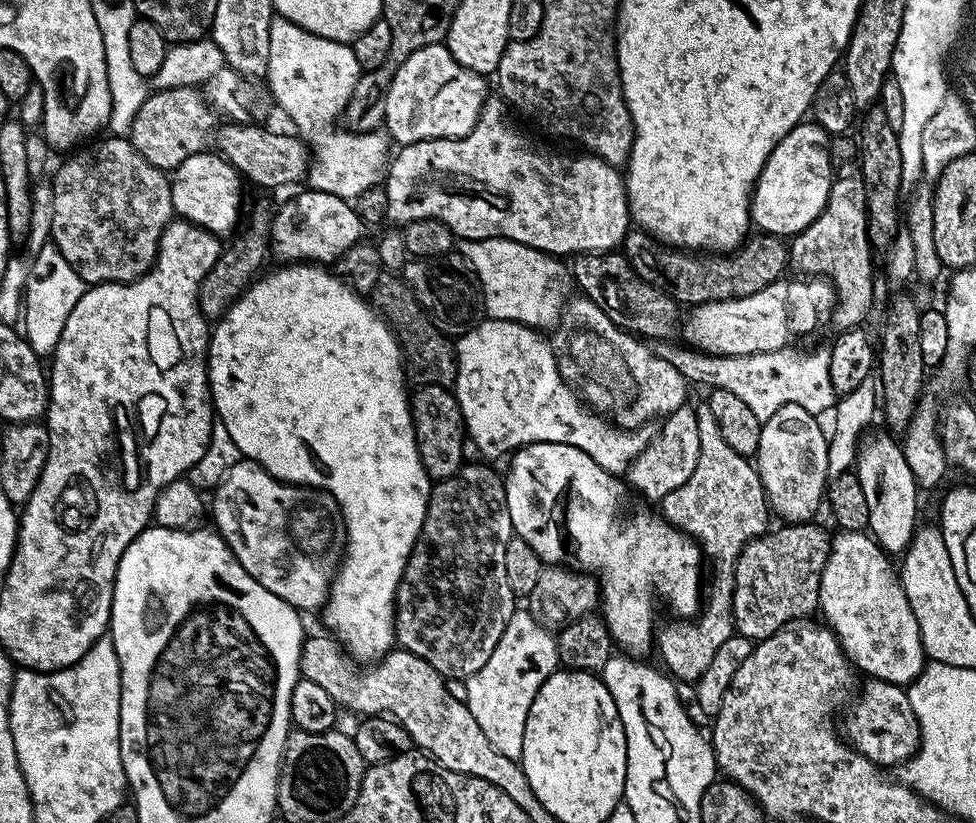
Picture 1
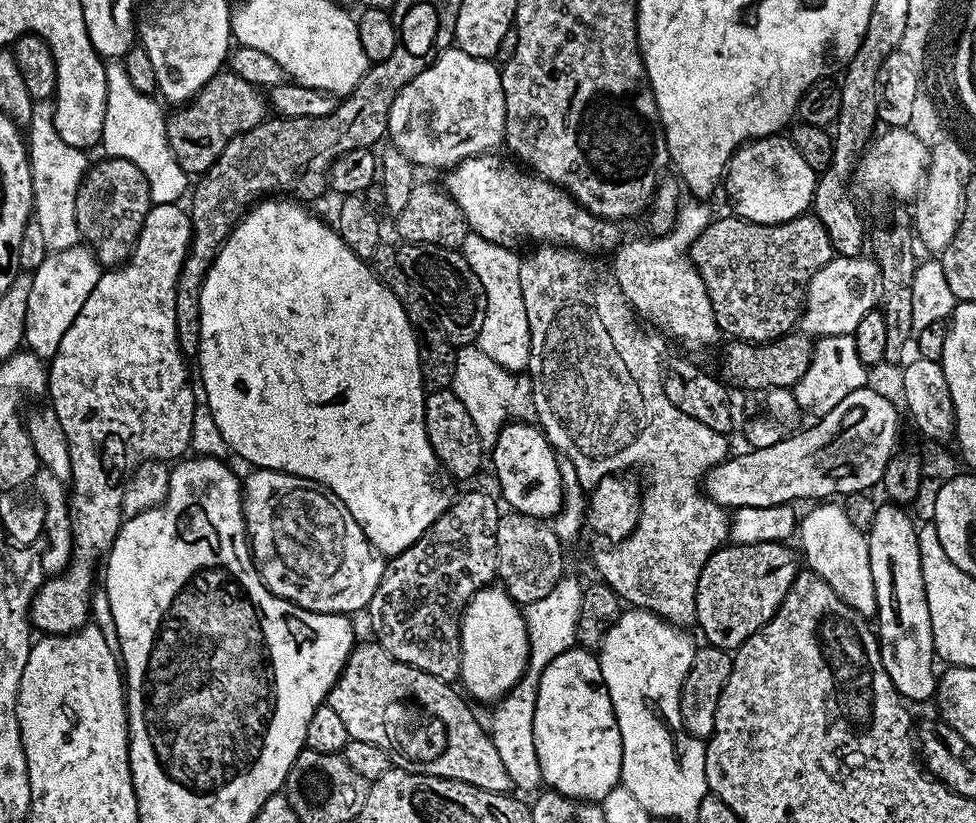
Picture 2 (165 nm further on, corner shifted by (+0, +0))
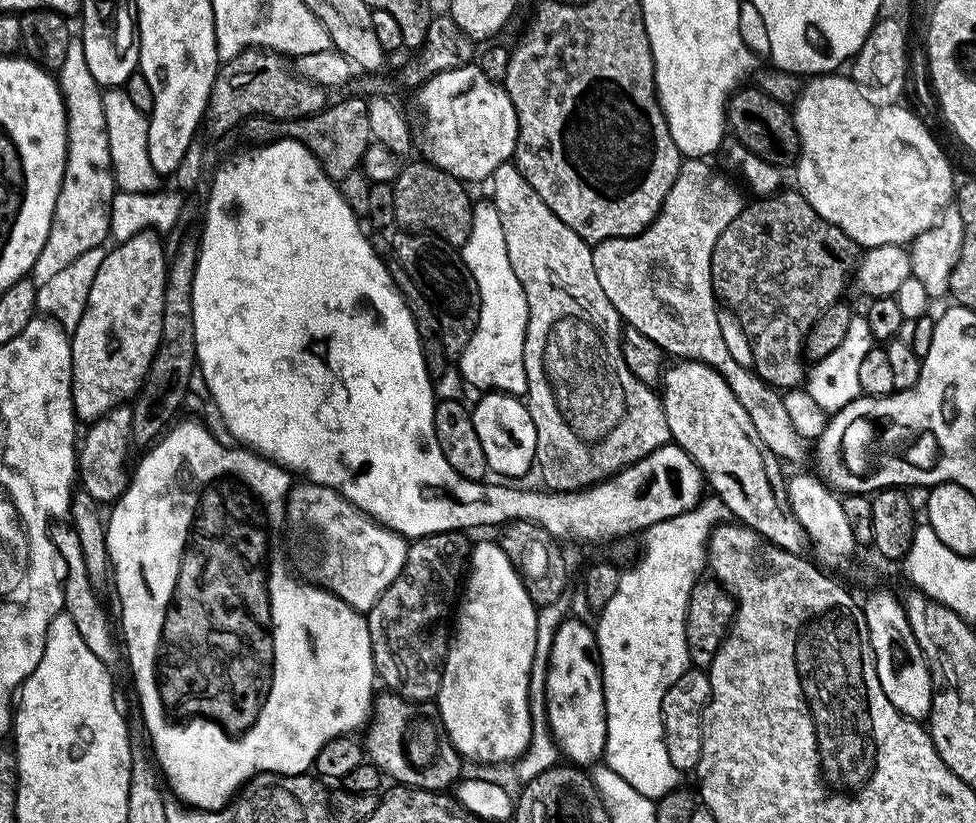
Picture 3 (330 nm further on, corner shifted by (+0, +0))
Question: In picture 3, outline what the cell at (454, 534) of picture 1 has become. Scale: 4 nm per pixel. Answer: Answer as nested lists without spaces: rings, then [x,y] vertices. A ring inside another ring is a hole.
[[[463,531],[435,532],[429,536],[413,539],[408,545],[404,568],[390,582],[390,586],[374,602],[374,606],[367,612],[366,619],[370,630],[372,643],[372,657],[376,663],[379,675],[389,689],[400,690],[407,700],[428,702],[440,689],[440,676],[444,672],[444,659],[448,657],[450,643],[450,621],[454,616],[454,604],[448,599],[455,597],[458,585],[462,580],[462,573],[470,560],[470,540]]]

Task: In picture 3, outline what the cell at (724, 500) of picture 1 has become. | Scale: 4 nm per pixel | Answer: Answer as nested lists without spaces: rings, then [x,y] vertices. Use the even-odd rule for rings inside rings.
[[[509,162],[498,166],[498,170],[494,170],[494,174],[490,178],[491,184],[490,199],[498,210],[498,218],[502,218],[502,234],[506,238],[506,254],[510,254],[510,266],[514,266],[514,274],[518,274],[518,282],[522,282],[522,290],[526,294],[528,321],[526,322],[526,342],[524,343],[524,369],[528,383],[526,403],[530,410],[530,418],[534,418],[534,430],[536,431],[535,467],[544,471],[543,487],[545,489],[554,492],[575,492],[577,488],[588,488],[591,484],[609,479],[616,472],[621,472],[627,464],[649,456],[654,450],[669,443],[670,433],[664,406],[661,397],[657,393],[655,396],[649,385],[634,378],[630,366],[626,366],[626,362],[622,358],[622,350],[620,349],[622,321],[618,310],[614,310],[610,298],[606,298],[606,293],[598,283],[598,274],[594,274],[593,245],[578,234],[574,234],[574,230],[570,230],[570,226],[566,226],[566,222],[562,222],[562,218],[558,218],[558,214],[554,214],[554,210],[550,210],[550,206],[546,206],[546,202],[542,202],[542,198],[538,198],[534,186],[530,186],[530,182],[526,182],[526,178],[516,168],[515,163]]]

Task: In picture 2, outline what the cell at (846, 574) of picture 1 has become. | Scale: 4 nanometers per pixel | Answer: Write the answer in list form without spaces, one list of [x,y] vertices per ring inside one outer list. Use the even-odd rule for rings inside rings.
[[[820,502],[808,513],[803,513],[798,524],[798,537],[804,547],[807,567],[820,576],[859,616],[875,617],[876,587],[874,574],[870,574],[870,550],[867,535],[846,518],[843,507],[836,502]]]

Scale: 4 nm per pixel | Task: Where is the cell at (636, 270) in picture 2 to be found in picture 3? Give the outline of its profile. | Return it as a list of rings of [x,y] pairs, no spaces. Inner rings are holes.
[[[688,158],[681,163],[678,178],[674,178],[674,186],[670,186],[670,194],[666,194],[659,214],[636,236],[619,236],[599,241],[592,249],[594,274],[598,274],[598,283],[606,293],[606,298],[610,298],[614,310],[618,310],[621,321],[627,327],[646,334],[646,338],[650,338],[650,342],[658,345],[667,355],[669,352],[676,356],[672,358],[700,360],[722,374],[730,390],[734,390],[734,398],[742,402],[742,410],[750,414],[750,422],[754,422],[758,438],[766,442],[776,459],[800,464],[807,456],[809,459],[810,448],[798,430],[794,430],[794,422],[790,422],[790,414],[786,414],[783,395],[757,376],[753,369],[742,366],[733,359],[722,338],[721,327],[718,326],[718,297],[712,288],[712,255],[722,230],[726,230],[726,226],[738,218],[742,199],[740,200],[739,190],[708,163],[704,158]]]

